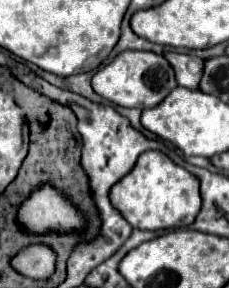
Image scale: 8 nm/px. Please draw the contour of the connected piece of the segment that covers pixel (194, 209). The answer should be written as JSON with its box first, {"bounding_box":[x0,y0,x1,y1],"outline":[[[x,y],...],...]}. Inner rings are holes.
{"bounding_box":[110,151,202,231],"outline":[[[146,151],[140,155],[134,171],[112,187],[110,201],[136,229],[158,231],[188,227],[196,219],[202,205],[200,181],[192,173],[176,165],[168,155],[160,151]]]}

